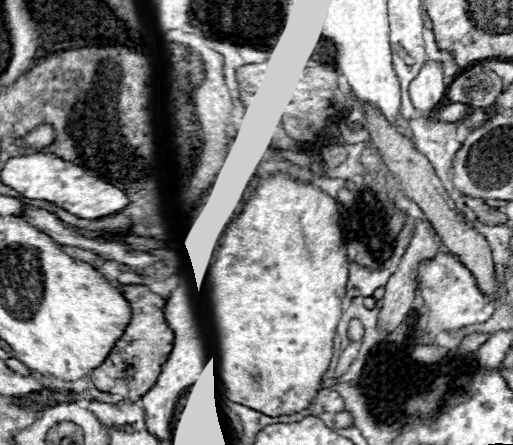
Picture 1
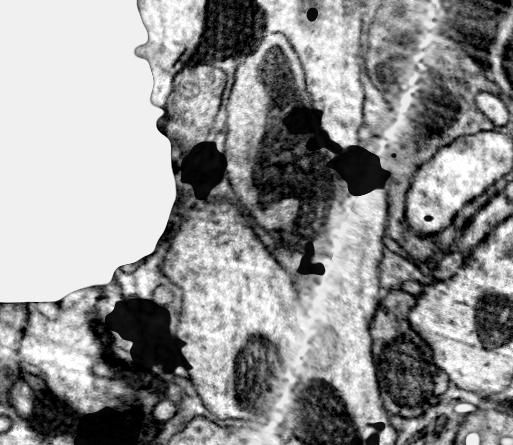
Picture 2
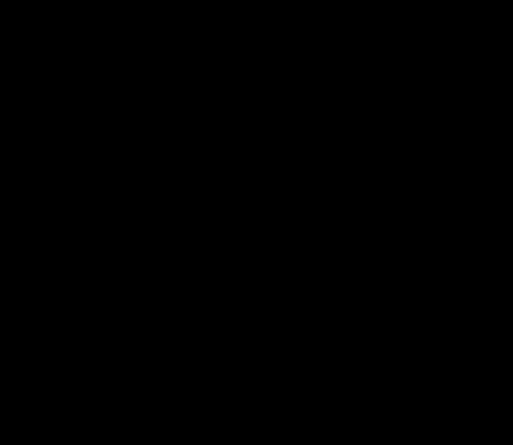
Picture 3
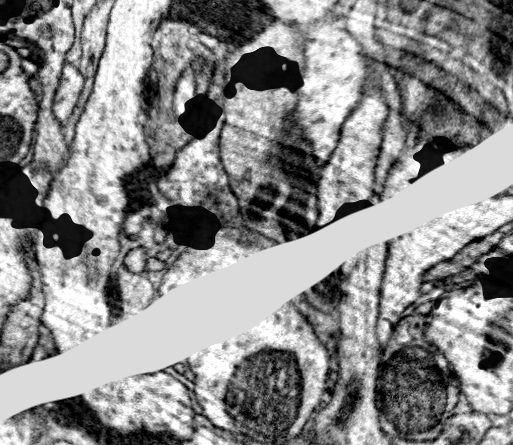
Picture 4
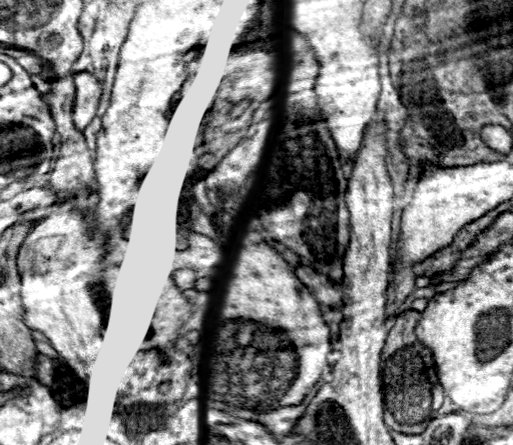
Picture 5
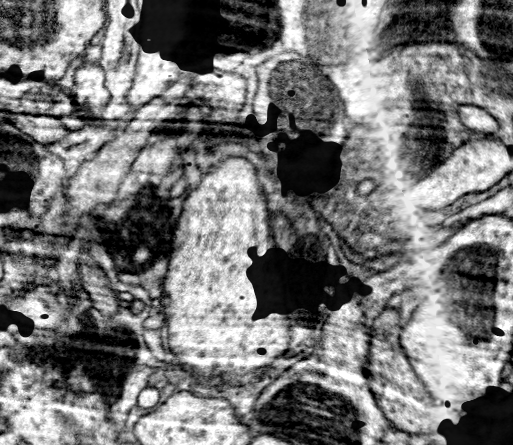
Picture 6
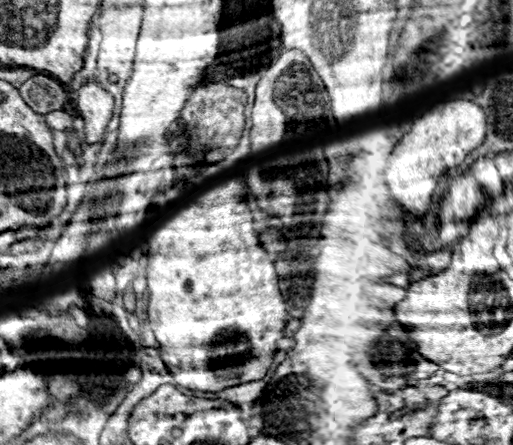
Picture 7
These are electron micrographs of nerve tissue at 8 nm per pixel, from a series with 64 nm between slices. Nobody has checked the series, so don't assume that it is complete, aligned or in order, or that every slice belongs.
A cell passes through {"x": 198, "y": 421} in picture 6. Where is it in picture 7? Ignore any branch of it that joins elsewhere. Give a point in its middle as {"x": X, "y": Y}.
{"x": 202, "y": 443}

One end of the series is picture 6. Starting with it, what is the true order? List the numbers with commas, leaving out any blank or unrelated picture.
6, 1, 7, 2, 5, 4

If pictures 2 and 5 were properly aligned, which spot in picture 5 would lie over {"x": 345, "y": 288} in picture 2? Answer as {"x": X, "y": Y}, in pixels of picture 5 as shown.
{"x": 362, "y": 324}

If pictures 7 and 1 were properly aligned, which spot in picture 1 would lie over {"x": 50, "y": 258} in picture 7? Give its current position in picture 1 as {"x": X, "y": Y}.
{"x": 474, "y": 224}

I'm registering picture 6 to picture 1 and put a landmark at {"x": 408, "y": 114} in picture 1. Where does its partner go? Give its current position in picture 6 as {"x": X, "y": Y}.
{"x": 109, "y": 120}

